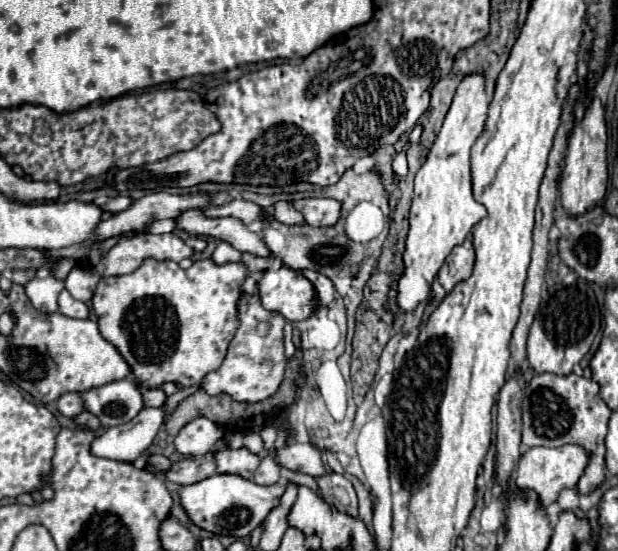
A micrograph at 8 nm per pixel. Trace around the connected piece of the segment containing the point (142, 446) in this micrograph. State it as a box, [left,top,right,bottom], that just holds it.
[91,408,163,462]

